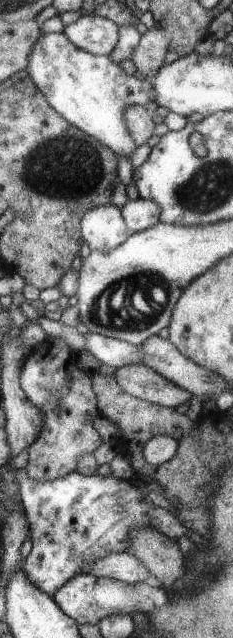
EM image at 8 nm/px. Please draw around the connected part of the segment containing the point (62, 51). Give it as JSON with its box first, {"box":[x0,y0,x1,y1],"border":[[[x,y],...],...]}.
{"box":[26,32,159,160],"border":[[[42,32],[42,37],[33,46],[30,54],[30,65],[26,69],[57,112],[60,112],[73,127],[80,128],[81,131],[93,136],[105,147],[111,149],[115,155],[118,155],[118,159],[129,160],[136,148],[139,147],[125,119],[127,107],[144,106],[147,110],[153,111],[159,107],[151,79],[139,75],[126,75],[119,64],[113,63],[109,56],[93,55],[78,48],[63,32],[50,34]]]}

